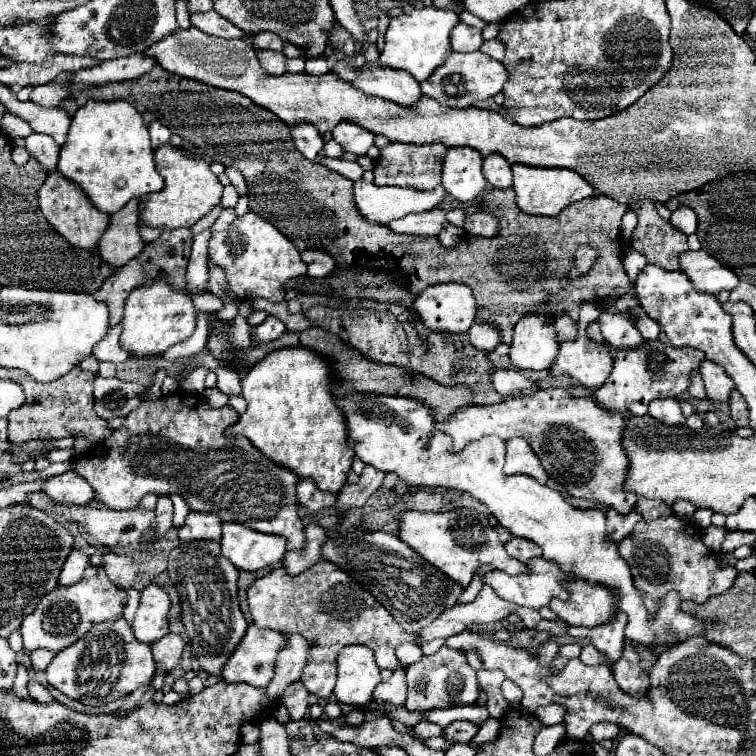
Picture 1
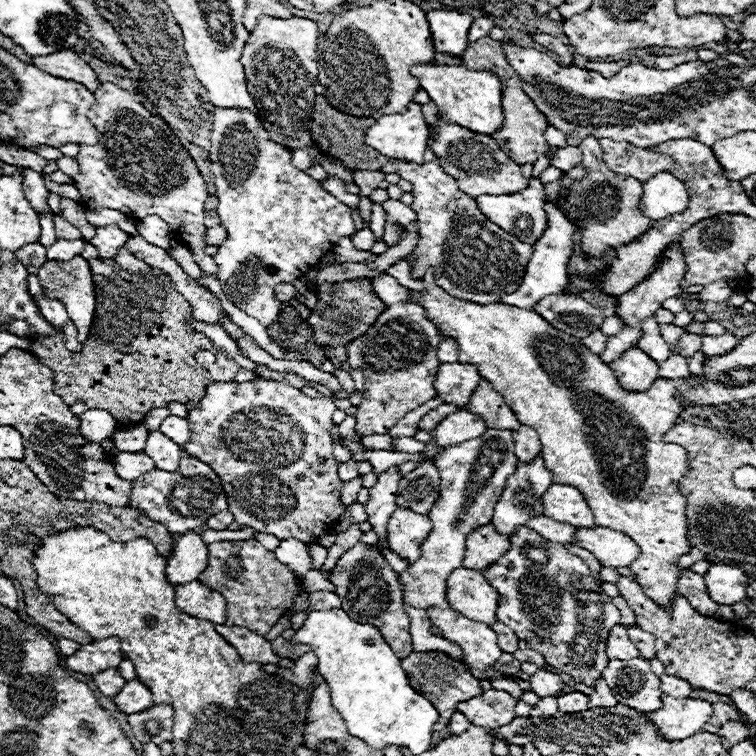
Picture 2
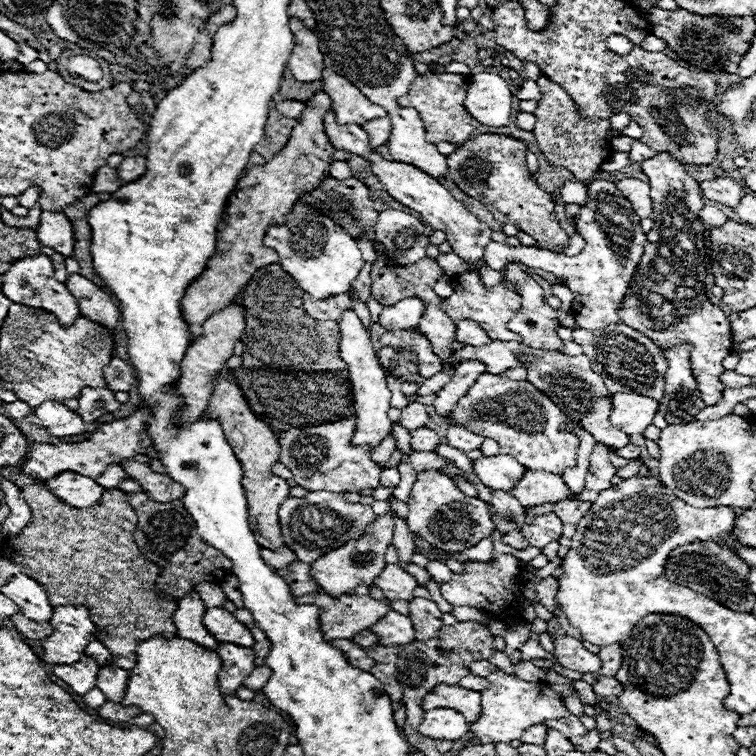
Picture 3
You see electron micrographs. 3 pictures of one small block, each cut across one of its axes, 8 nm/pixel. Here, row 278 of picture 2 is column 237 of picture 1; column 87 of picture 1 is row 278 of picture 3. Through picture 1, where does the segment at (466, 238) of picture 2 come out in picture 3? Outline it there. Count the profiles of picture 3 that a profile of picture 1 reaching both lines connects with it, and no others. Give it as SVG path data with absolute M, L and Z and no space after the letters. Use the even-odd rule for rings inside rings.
M466 272L466 274L454 276L452 278L452 286L454 286L454 294L442 300L442 308L446 310L446 314L454 322L458 322L458 320L474 320L486 330L486 334L492 340L516 340L516 342L522 342L522 338L518 334L510 332L508 326L506 326L516 316L518 308L522 306L522 298L516 292L504 288L502 284L486 290L482 280L480 280L480 276L474 274L474 272Z

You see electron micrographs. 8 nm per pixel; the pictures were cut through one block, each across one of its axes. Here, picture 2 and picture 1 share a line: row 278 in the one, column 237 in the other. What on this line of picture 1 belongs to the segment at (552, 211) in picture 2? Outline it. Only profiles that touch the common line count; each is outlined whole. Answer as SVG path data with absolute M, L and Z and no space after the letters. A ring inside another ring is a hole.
M222 522L222 554L238 568L256 572L280 562L286 554L286 540L262 534L238 522Z

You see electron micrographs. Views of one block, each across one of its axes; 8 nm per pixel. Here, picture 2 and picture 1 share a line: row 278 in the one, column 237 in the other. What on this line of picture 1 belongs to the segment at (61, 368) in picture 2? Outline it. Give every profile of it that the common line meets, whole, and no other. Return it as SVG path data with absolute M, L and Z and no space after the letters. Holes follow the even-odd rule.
M180 78L180 96L176 100L176 106L172 106L172 112L164 118L164 126L168 126L174 134L182 136L184 140L192 142L192 114L198 114L198 122L194 122L194 146L202 148L212 162L220 162L226 168L238 168L242 176L248 182L248 198L250 198L250 210L264 220L272 222L296 248L302 250L322 250L334 256L338 266L352 266L360 264L364 268L384 270L392 272L394 280L406 286L412 294L422 292L428 286L442 284L442 282L462 282L472 288L474 300L476 300L476 322L492 324L498 328L500 338L504 344L510 344L510 334L514 328L514 322L526 314L570 314L578 322L578 312L584 302L598 302L606 296L622 298L626 294L634 292L634 282L626 276L622 268L622 254L618 248L618 230L620 220L626 212L626 204L620 204L608 196L592 196L576 202L574 206L568 206L562 210L556 218L546 216L528 216L518 210L514 202L514 190L490 190L486 198L482 200L482 208L498 218L500 230L492 238L472 236L464 234L462 240L454 248L444 248L436 236L402 236L392 232L384 224L366 222L362 214L358 214L358 208L354 206L352 198L352 182L344 178L338 172L328 170L326 166L312 164L302 156L302 152L296 148L290 128L286 122L280 122L278 116L274 116L270 110L254 104L250 98L238 94L238 92L226 92L222 88L206 86L196 80ZM580 244L592 244L600 248L600 258L590 270L590 274L582 278L570 280L569 272L572 268L572 256Z

